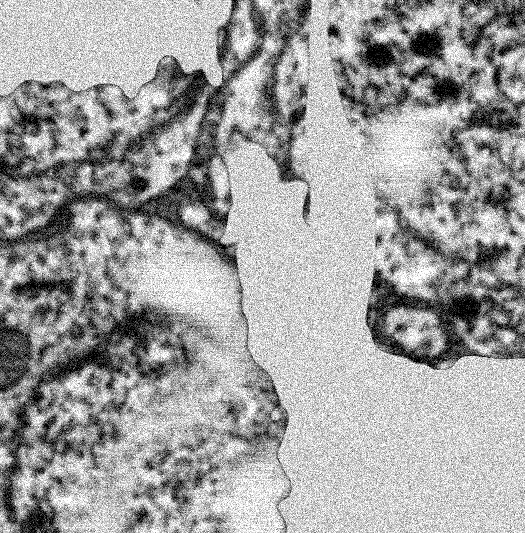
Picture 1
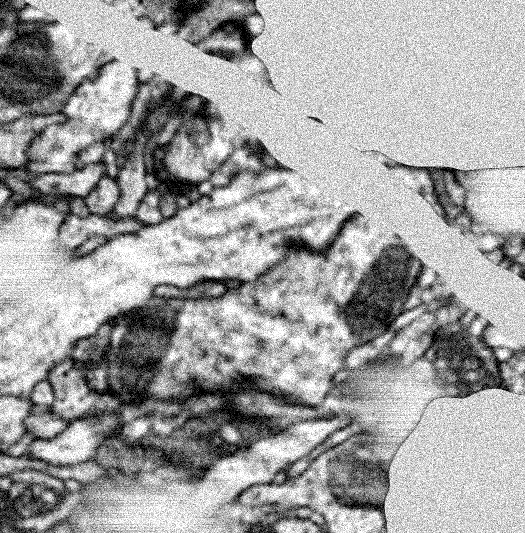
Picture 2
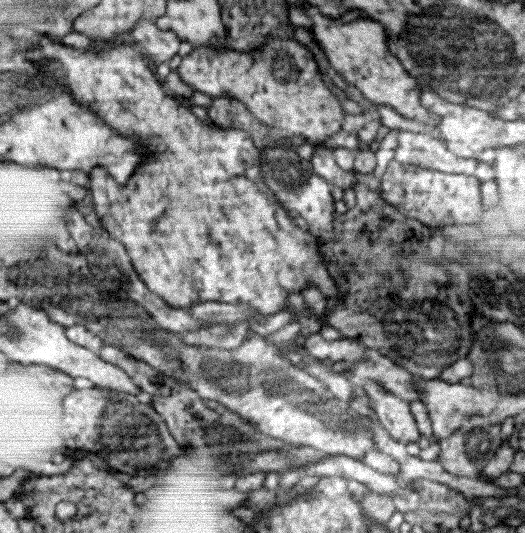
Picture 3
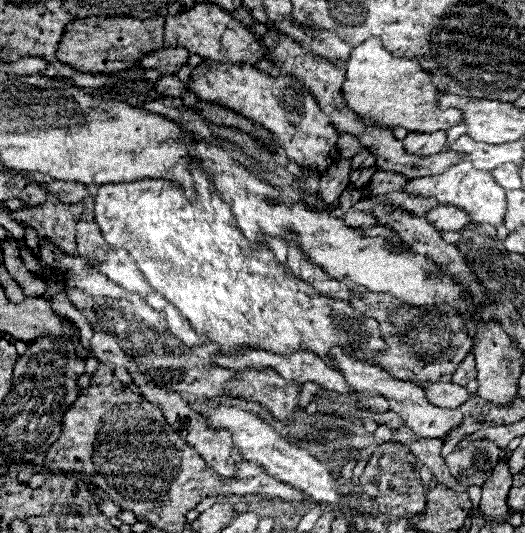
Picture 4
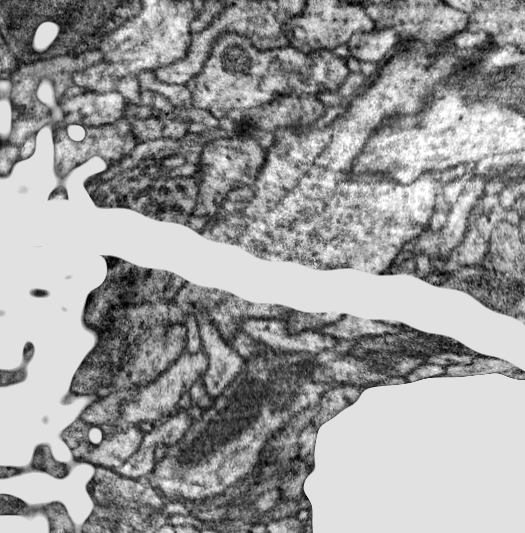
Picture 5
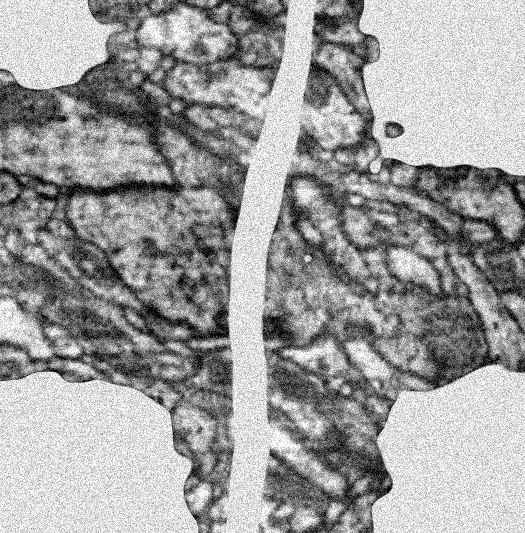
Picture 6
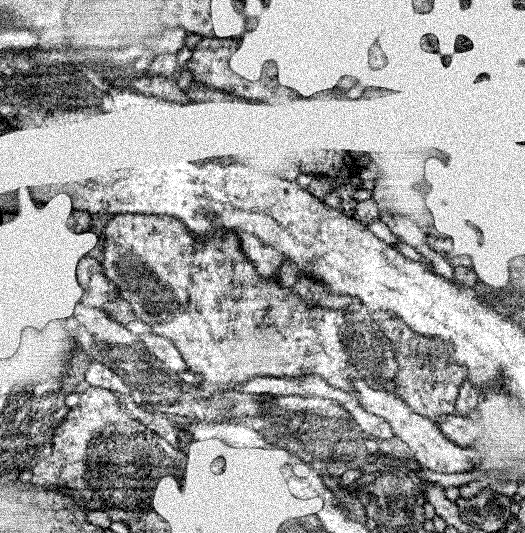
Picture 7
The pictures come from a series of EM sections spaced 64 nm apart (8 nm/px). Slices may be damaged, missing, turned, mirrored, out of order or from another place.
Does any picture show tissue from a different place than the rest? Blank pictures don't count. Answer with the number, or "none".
1

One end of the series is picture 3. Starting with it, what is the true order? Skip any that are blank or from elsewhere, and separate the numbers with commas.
3, 5, 6, 4, 7, 2

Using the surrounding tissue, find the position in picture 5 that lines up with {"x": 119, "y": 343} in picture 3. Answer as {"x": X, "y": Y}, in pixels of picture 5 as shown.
{"x": 391, "y": 365}

